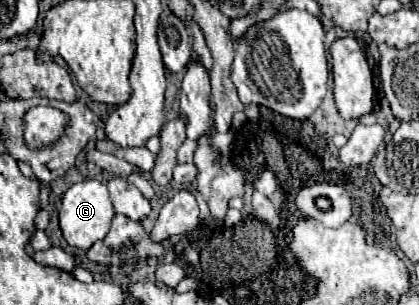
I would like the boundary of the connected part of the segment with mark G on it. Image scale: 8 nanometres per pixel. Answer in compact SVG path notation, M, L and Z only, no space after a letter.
M99 180L77 182L63 194L63 202L59 210L59 224L61 224L67 244L73 248L87 250L93 246L93 242L103 240L105 234L109 232L109 224L113 216L115 216L115 210L113 210L107 186Z

